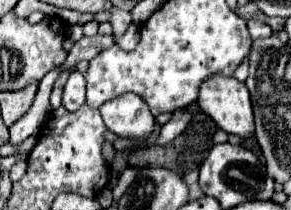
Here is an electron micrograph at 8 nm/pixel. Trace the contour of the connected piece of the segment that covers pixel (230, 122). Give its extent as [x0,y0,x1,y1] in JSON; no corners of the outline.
[198,74,254,134]

